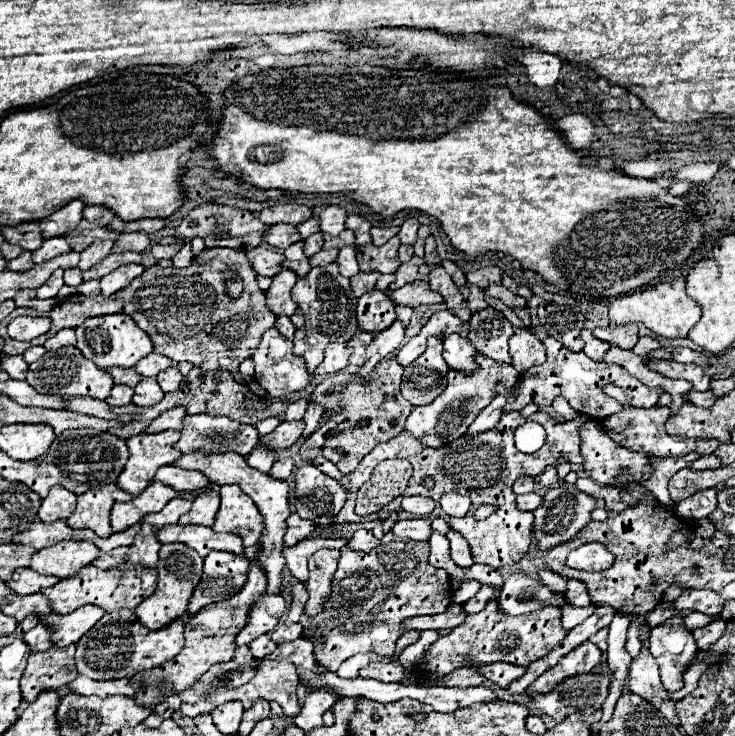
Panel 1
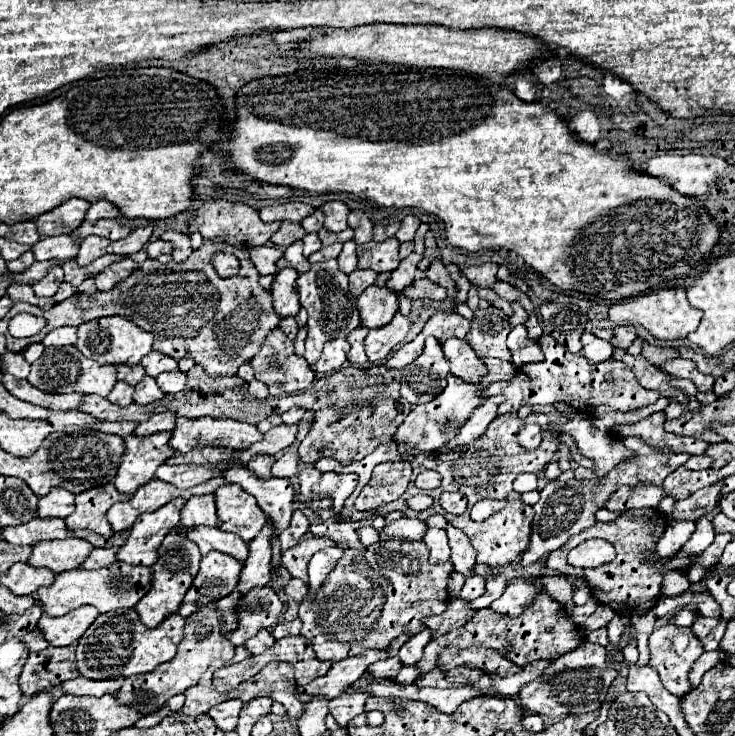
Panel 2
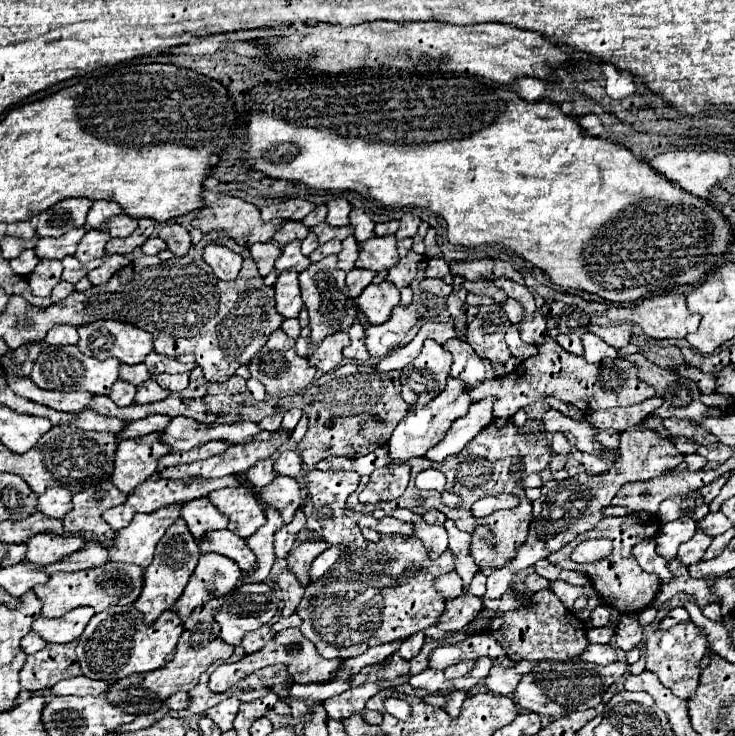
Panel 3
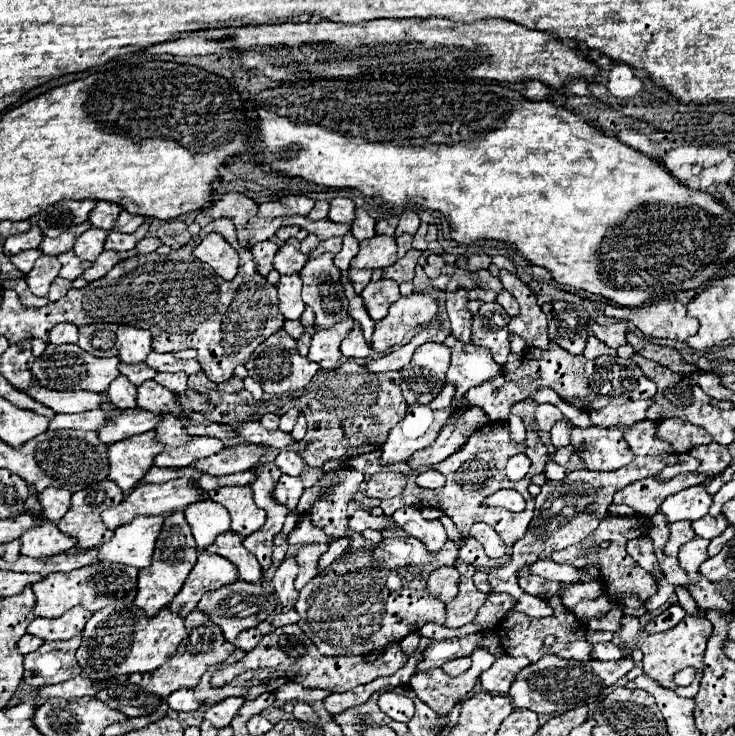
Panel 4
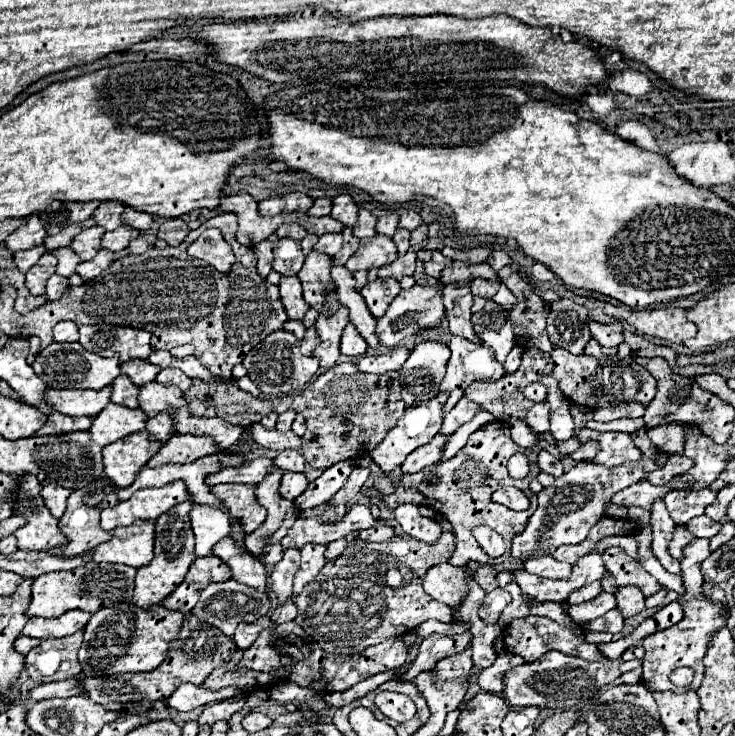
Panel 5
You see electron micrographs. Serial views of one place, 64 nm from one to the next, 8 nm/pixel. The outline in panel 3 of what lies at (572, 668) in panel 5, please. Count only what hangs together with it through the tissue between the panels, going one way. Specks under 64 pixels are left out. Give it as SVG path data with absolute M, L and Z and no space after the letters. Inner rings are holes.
M542 660L538 662L532 672L524 674L520 684L516 686L514 700L522 710L560 718L572 710L588 710L602 702L602 694L614 684L620 676L630 670L628 662L612 662L606 666L590 664L590 662L556 662L556 660Z

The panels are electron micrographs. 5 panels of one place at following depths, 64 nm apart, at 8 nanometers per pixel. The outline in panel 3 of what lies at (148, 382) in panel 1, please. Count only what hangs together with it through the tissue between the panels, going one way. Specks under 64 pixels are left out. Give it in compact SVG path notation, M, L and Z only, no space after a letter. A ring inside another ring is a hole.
M152 378L146 380L144 384L138 386L138 392L136 392L136 404L152 404L152 402L158 402L158 400L164 400L168 398L170 392L160 388Z

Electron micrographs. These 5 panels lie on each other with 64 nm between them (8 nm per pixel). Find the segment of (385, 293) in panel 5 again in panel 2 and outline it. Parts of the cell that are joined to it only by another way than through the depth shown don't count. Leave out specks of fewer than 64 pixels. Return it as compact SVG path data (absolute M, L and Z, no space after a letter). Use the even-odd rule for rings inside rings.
M368 286L358 298L358 312L366 328L380 328L392 320L398 310L398 292L386 286Z

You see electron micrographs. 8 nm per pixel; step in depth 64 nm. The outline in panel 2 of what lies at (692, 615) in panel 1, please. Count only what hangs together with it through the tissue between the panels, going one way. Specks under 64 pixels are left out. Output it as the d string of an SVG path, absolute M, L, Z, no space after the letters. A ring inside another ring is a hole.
M680 608L668 622L676 624L676 626L692 626L692 622L694 622L692 610L690 608Z

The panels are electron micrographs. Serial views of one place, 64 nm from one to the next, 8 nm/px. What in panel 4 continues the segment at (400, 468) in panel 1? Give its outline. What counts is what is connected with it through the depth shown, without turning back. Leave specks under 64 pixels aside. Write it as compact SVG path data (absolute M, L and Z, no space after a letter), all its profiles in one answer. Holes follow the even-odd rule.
M382 470L378 474L374 474L368 480L366 486L366 496L374 496L374 498L394 498L398 496L406 486L404 474L402 472L390 472L390 470Z

